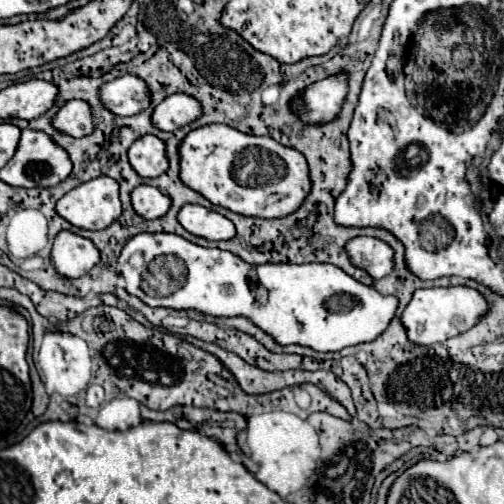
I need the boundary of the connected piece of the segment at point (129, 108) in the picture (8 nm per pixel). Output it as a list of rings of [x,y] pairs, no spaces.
[[[122,75],[100,87],[100,101],[110,113],[126,117],[144,111],[150,105],[150,93],[136,75]]]

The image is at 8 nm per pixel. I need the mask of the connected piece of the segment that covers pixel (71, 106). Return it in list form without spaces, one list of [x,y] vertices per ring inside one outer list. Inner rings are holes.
[[[66,101],[58,113],[52,117],[52,127],[70,137],[90,135],[94,129],[90,105],[82,101]]]

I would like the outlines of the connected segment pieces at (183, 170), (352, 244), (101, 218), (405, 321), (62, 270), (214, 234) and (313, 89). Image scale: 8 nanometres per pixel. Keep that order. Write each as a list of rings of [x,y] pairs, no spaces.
[[[212,123],[212,125],[192,129],[180,141],[178,153],[180,153],[180,173],[178,173],[180,181],[186,187],[194,189],[196,193],[204,195],[212,205],[226,207],[238,215],[250,215],[262,219],[286,217],[288,213],[300,207],[302,199],[310,191],[308,167],[306,167],[306,159],[302,159],[302,153],[294,151],[292,147],[284,147],[270,137],[246,135],[222,123]]]
[[[354,237],[346,243],[346,253],[352,259],[352,265],[358,269],[364,269],[372,279],[386,277],[394,263],[392,255],[394,251],[374,237]]]
[[[96,177],[82,183],[56,203],[56,213],[78,229],[104,229],[122,213],[118,183],[110,177]]]
[[[440,287],[440,289],[416,289],[410,303],[406,305],[400,321],[406,329],[408,341],[414,345],[434,345],[440,341],[446,341],[450,337],[456,337],[474,323],[478,323],[480,315],[488,311],[486,301],[482,295],[470,287]]]
[[[60,231],[52,245],[52,263],[62,277],[86,275],[100,261],[100,253],[88,239],[70,231]]]
[[[184,205],[178,215],[178,223],[192,235],[220,241],[220,239],[232,239],[236,235],[236,229],[232,221],[228,221],[224,215],[206,209],[202,205]]]
[[[348,73],[328,75],[290,99],[292,113],[302,125],[324,125],[338,119],[348,93]]]

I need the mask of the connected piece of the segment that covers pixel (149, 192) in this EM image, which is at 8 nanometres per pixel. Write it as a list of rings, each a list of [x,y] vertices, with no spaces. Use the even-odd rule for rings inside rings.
[[[138,185],[130,193],[130,201],[132,201],[136,215],[140,215],[142,219],[162,217],[170,207],[170,197],[150,185]]]

